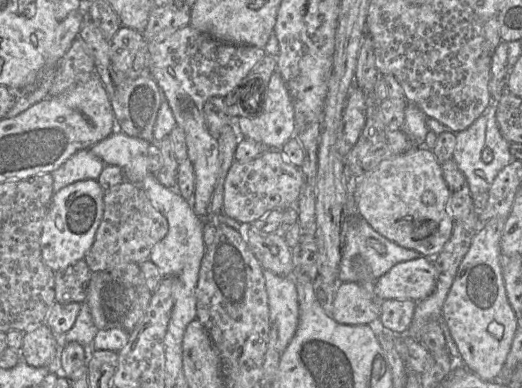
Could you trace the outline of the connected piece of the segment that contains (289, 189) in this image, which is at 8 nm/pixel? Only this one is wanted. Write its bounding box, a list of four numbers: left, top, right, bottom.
[223,149,301,225]

